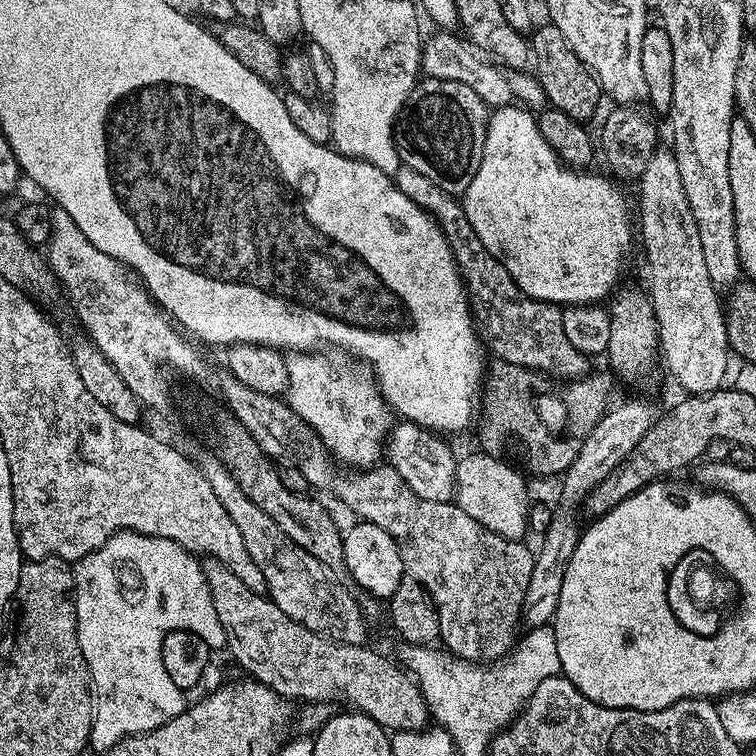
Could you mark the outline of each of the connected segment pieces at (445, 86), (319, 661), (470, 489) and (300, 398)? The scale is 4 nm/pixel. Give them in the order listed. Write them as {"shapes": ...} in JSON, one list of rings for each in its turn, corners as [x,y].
{"shapes":[[[[421,79],[406,98],[404,109],[396,117],[396,149],[401,165],[410,170],[418,170],[418,174],[430,178],[430,182],[442,186],[442,190],[450,195],[463,197],[482,164],[489,115],[490,108],[474,90],[470,90],[470,86],[454,81]]],[[[211,558],[202,564],[204,577],[210,586],[210,598],[214,602],[214,610],[218,610],[218,618],[222,621],[222,630],[226,630],[226,647],[232,656],[245,668],[251,679],[260,681],[279,696],[291,698],[293,701],[332,702],[334,698],[345,700],[345,705],[355,711],[363,712],[374,722],[378,722],[386,730],[393,733],[419,732],[430,724],[428,706],[420,693],[420,686],[415,679],[399,663],[387,660],[380,652],[368,648],[364,644],[342,644],[339,640],[328,640],[324,636],[314,634],[305,624],[294,622],[294,618],[286,618],[282,610],[267,595],[250,590],[239,578],[234,578],[222,562]]],[[[482,450],[475,451],[457,461],[455,503],[470,518],[481,522],[500,537],[521,541],[528,528],[530,510],[530,496],[525,480],[501,457],[492,456]]],[[[298,352],[287,357],[288,366],[288,391],[286,403],[292,407],[294,414],[302,418],[322,438],[322,442],[328,447],[328,453],[341,465],[353,470],[367,470],[381,463],[386,452],[388,434],[394,427],[394,413],[384,402],[384,395],[380,393],[380,387],[376,384],[376,377],[364,366],[352,368],[348,376],[338,369],[332,368],[332,364],[320,354]]]]}

